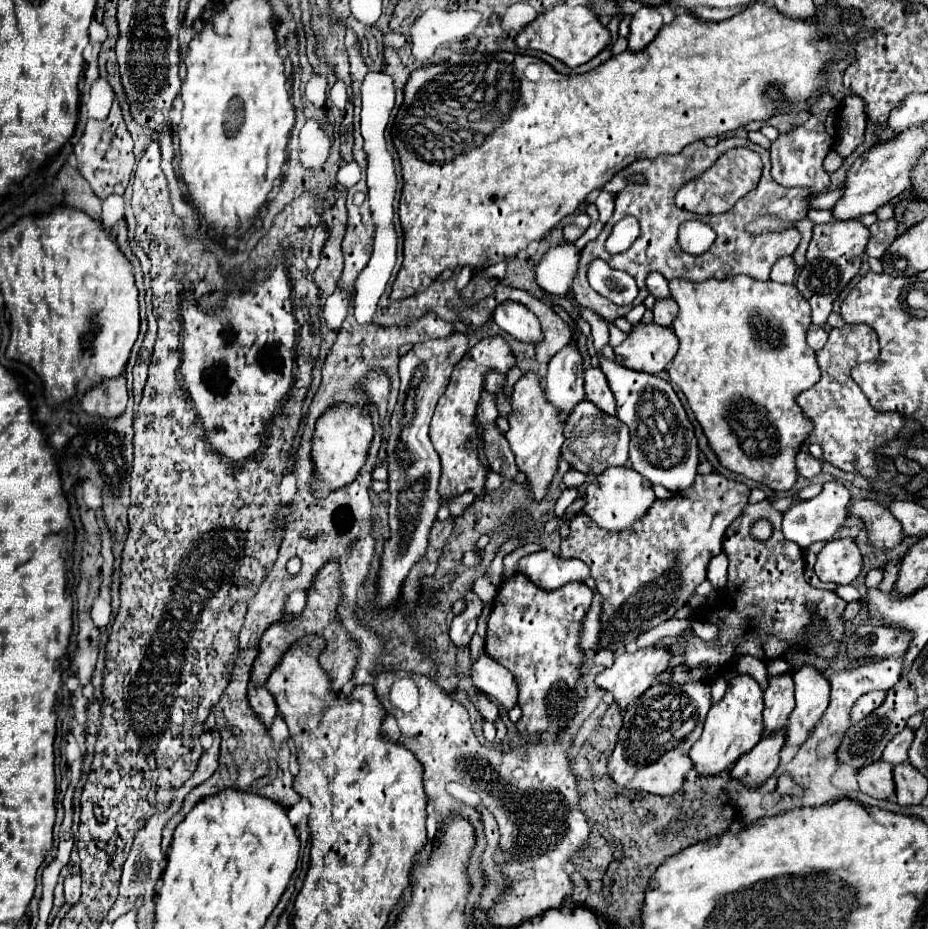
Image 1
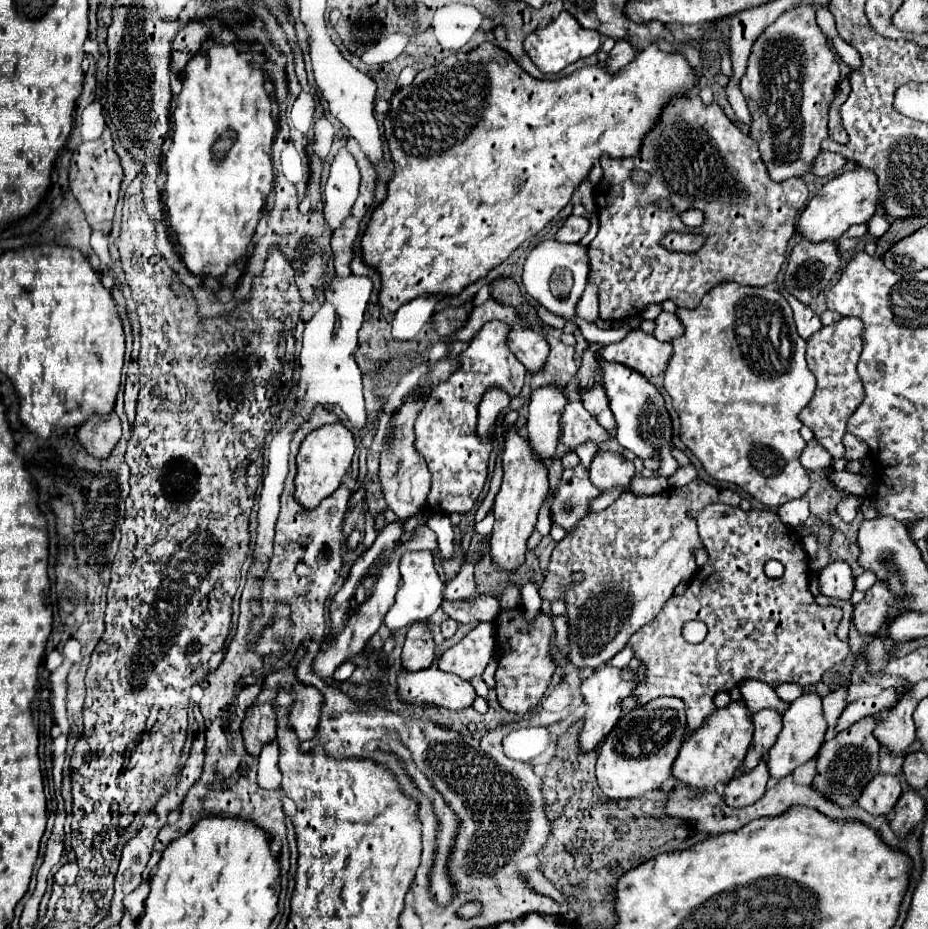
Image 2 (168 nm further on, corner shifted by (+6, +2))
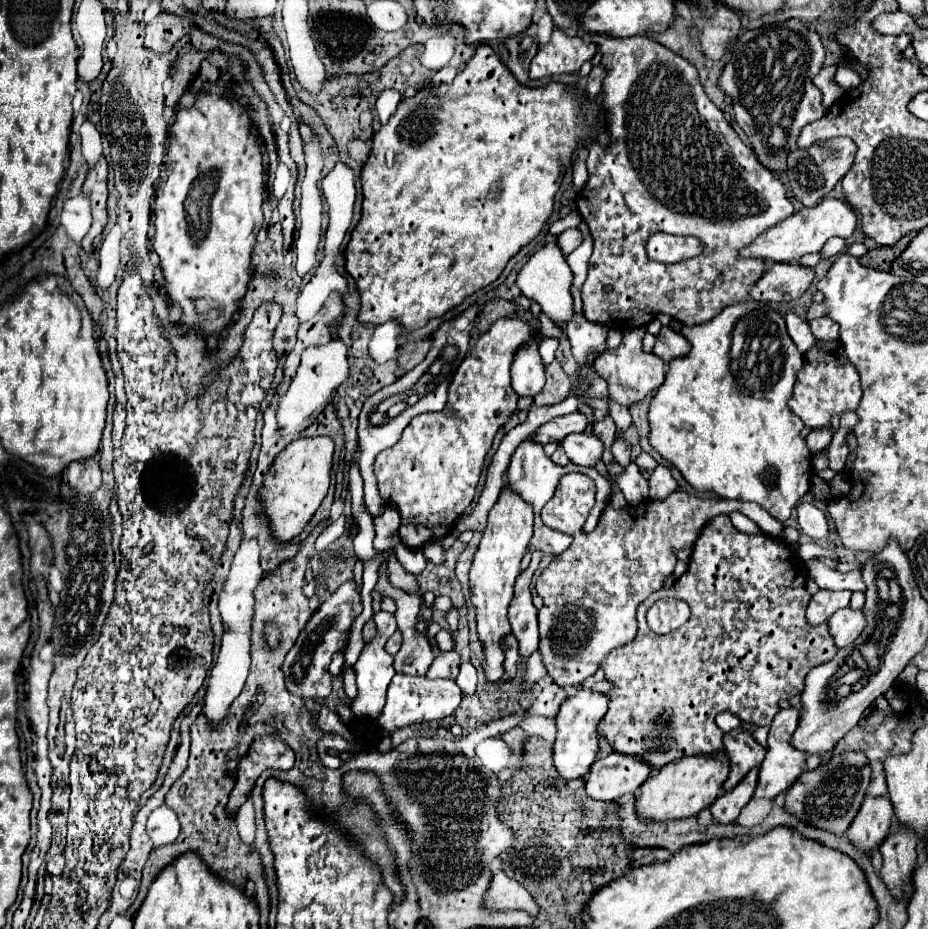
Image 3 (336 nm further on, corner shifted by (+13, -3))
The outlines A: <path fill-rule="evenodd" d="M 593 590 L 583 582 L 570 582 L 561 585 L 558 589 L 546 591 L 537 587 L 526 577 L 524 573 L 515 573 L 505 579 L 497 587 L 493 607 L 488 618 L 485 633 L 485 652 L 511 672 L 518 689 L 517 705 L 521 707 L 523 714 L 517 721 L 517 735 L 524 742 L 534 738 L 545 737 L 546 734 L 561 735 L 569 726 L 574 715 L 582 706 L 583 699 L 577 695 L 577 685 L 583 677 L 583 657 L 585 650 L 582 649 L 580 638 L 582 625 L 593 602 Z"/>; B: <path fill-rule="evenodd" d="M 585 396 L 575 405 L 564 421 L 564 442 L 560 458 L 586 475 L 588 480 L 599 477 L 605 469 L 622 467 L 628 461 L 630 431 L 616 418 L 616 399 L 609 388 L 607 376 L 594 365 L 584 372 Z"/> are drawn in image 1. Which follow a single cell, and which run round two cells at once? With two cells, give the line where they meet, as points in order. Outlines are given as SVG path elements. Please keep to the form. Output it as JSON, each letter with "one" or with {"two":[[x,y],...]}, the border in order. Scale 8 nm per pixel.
{"A":"one","B":{"two":[[583,398],[590,400],[606,414],[615,416]]}}

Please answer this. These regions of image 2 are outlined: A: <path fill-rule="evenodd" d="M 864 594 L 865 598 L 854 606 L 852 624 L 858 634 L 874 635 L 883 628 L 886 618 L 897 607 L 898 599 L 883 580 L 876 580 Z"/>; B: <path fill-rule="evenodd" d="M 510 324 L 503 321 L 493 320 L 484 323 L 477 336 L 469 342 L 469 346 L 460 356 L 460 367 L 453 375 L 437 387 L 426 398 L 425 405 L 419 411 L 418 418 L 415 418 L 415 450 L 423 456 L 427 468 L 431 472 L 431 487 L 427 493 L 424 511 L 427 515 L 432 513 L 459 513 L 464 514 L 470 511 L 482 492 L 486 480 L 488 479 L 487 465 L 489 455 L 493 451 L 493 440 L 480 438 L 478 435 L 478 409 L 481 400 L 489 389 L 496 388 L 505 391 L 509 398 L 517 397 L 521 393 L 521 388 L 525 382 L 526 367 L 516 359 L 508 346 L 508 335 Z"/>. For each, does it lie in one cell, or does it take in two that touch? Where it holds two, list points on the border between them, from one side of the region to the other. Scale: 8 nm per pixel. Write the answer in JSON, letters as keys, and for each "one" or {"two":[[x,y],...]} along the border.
{"A":"one","B":"one"}

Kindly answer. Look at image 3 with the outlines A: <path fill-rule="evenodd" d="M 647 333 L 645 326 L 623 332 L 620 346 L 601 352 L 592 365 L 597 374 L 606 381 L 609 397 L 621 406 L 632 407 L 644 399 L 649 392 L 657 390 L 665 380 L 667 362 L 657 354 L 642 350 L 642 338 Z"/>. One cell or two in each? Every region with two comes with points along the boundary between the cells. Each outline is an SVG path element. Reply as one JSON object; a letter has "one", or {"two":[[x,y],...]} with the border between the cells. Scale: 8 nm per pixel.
{"A":"one"}

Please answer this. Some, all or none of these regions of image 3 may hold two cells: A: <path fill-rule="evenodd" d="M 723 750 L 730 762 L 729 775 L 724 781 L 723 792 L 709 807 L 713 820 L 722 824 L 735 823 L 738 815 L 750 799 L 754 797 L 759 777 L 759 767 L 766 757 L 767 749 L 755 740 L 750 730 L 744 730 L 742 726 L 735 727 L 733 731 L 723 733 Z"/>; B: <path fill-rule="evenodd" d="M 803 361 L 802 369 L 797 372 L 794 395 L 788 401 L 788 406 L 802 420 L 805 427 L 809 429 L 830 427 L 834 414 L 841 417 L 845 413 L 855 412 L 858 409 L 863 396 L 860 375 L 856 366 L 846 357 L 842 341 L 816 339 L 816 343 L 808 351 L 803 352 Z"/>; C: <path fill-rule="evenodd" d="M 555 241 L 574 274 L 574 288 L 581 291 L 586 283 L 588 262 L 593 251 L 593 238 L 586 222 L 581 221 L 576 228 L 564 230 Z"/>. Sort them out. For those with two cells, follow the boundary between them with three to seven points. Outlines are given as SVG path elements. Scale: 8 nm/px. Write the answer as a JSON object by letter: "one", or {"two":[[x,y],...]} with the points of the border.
{"A":{"two":[[758,767],[755,766],[729,790],[723,791]]},"B":"one","C":{"two":[[578,227],[582,237],[581,242],[566,256]]}}

